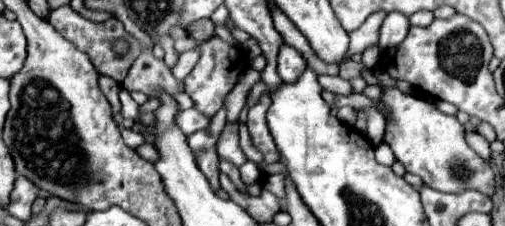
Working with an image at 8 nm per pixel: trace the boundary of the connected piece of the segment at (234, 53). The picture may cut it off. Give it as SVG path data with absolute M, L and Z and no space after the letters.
M191 35L175 39L177 53L185 53L185 51L195 49L195 47L199 49L199 63L184 80L185 93L193 99L193 107L197 111L201 111L207 117L213 117L223 107L223 99L235 87L239 75L249 67L249 57L239 45L233 47L219 37L211 37L209 41L203 41L203 43L197 43Z

